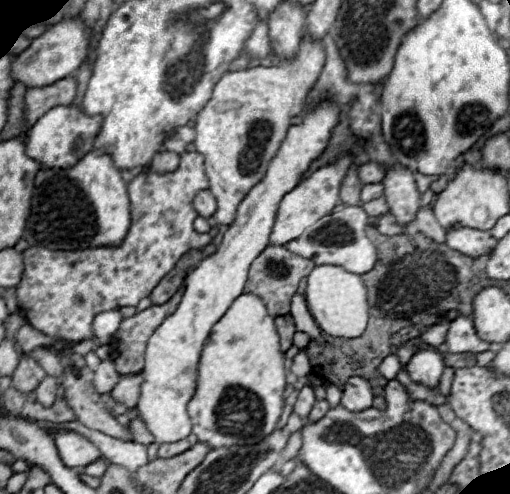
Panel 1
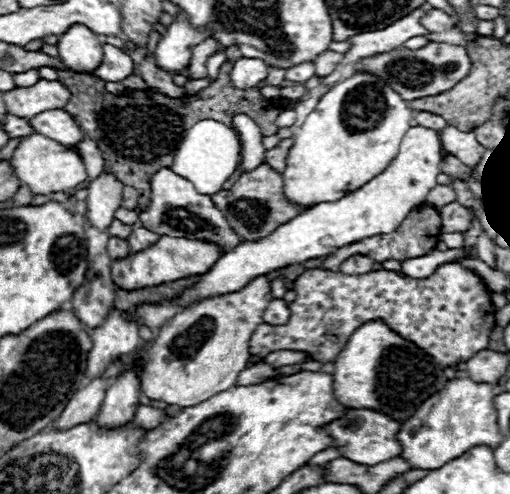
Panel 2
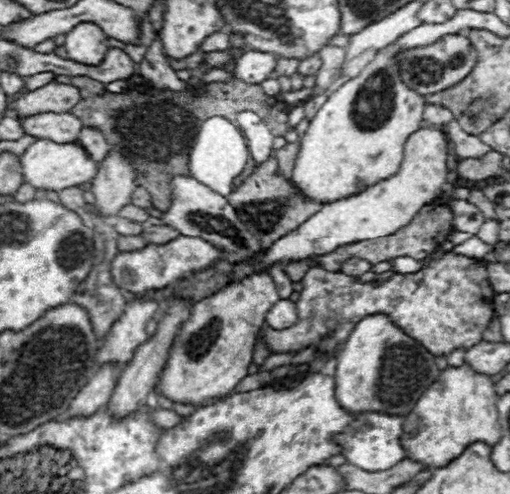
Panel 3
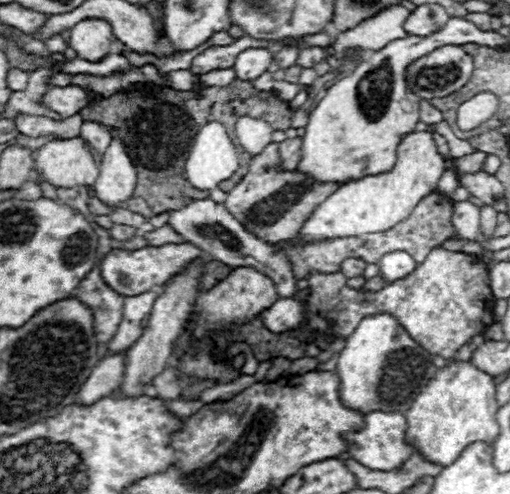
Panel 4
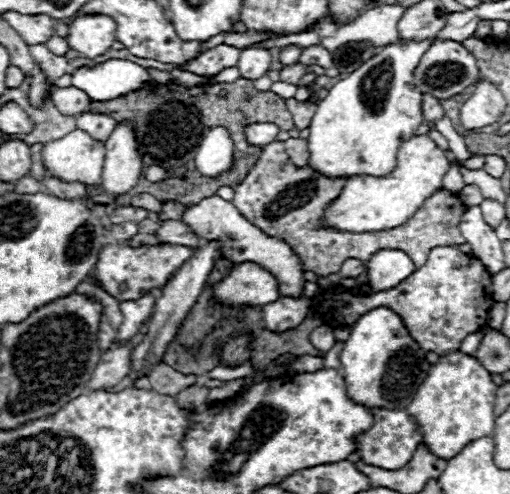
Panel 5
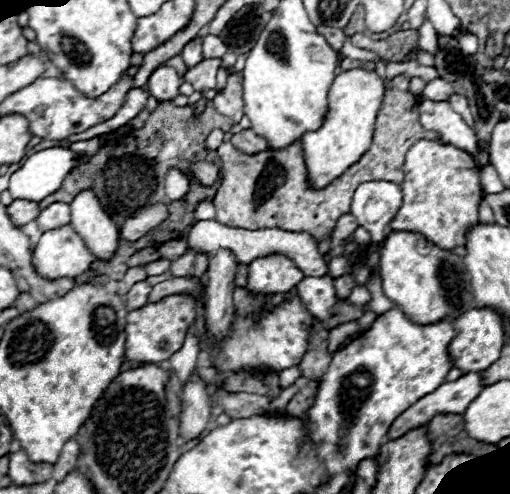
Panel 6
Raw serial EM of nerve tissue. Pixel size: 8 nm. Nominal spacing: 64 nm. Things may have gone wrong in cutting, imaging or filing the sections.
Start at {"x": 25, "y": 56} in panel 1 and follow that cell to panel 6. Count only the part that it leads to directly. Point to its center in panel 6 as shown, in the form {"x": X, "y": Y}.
{"x": 504, "y": 409}

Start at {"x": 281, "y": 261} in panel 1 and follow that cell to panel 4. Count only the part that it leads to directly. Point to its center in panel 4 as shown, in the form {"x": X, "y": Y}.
{"x": 274, "y": 203}

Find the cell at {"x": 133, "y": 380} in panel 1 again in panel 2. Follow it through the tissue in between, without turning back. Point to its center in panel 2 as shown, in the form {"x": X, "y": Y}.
{"x": 440, "y": 195}

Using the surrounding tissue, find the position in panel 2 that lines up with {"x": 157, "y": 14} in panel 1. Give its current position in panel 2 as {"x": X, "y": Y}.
{"x": 206, "y": 493}

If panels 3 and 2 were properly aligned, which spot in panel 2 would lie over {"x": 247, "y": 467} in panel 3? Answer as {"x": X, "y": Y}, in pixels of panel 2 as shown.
{"x": 243, "y": 456}

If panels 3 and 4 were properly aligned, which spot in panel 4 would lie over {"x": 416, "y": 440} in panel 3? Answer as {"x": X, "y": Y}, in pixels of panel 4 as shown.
{"x": 416, "y": 441}

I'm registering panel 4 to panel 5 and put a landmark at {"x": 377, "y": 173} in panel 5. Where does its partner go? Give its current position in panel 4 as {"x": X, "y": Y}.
{"x": 376, "y": 170}

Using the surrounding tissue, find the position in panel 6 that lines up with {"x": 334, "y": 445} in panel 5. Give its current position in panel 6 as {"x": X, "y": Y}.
{"x": 424, "y": 376}

